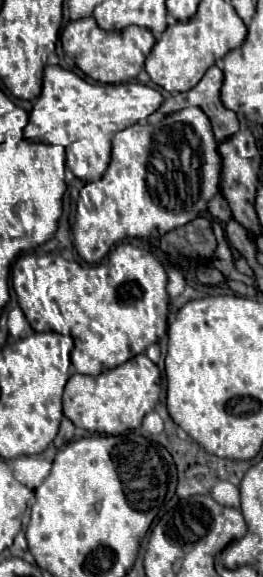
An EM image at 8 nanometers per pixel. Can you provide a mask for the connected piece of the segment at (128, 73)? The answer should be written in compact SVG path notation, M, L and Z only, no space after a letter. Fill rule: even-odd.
M93 16L69 22L61 32L61 44L65 54L73 58L75 64L91 80L101 84L119 84L133 80L143 68L143 62L155 42L150 30L136 25L128 26L120 32L101 30Z

